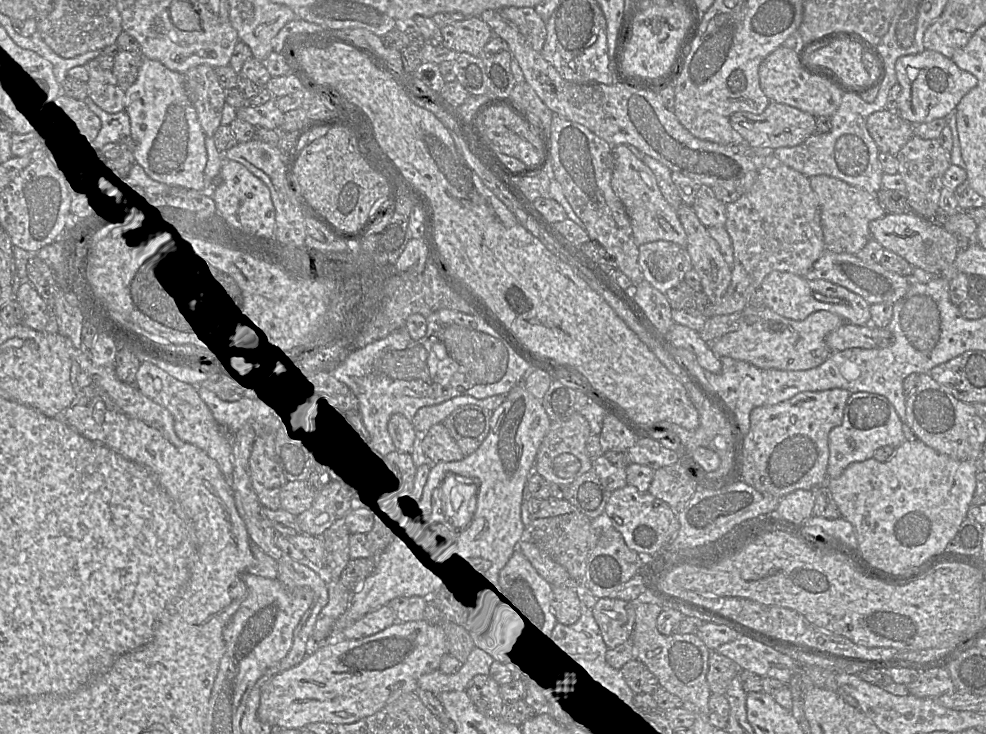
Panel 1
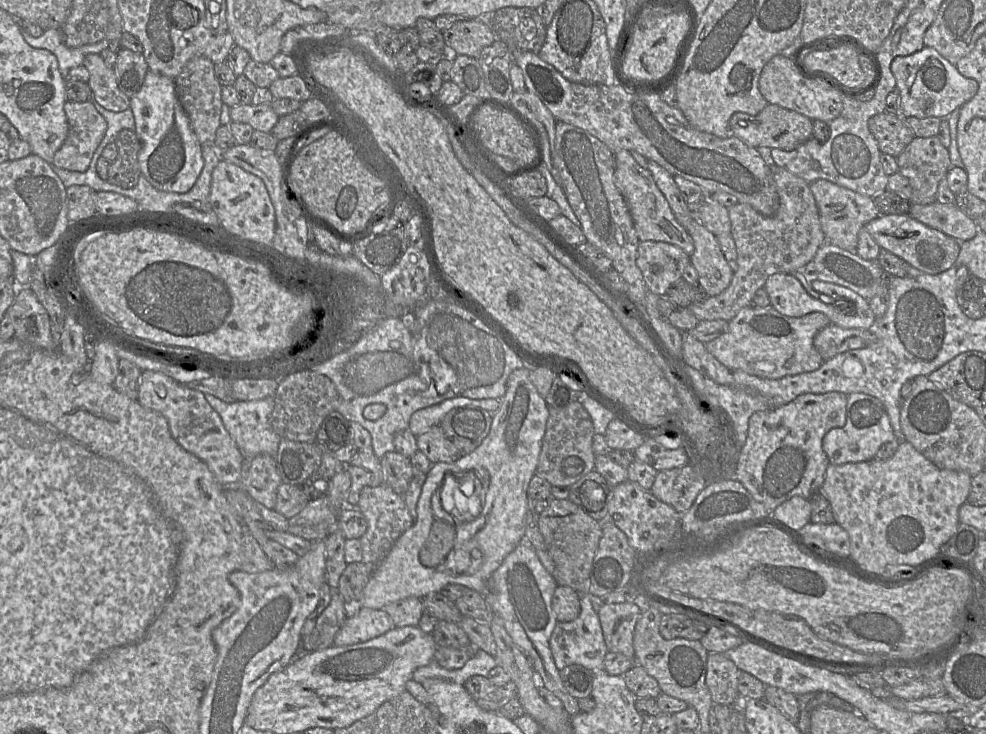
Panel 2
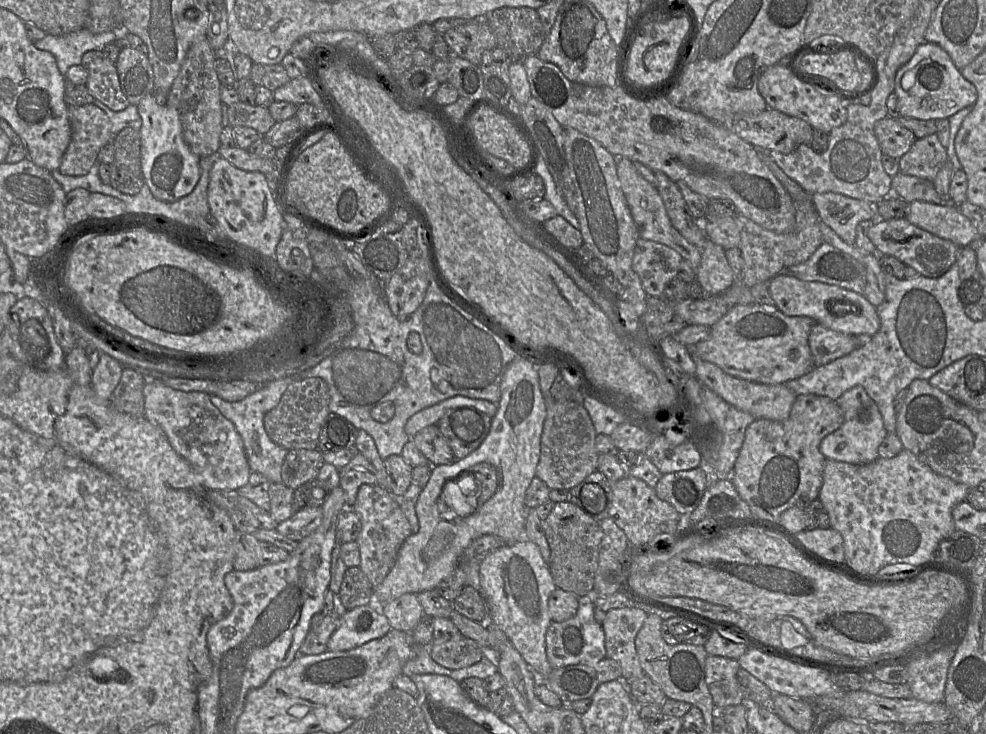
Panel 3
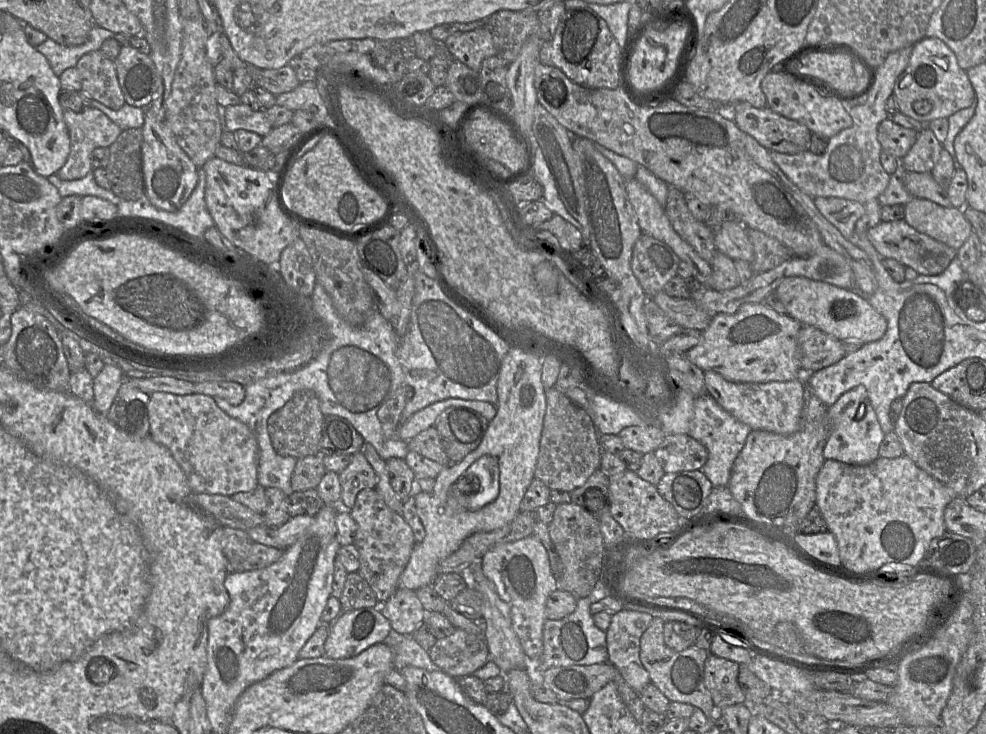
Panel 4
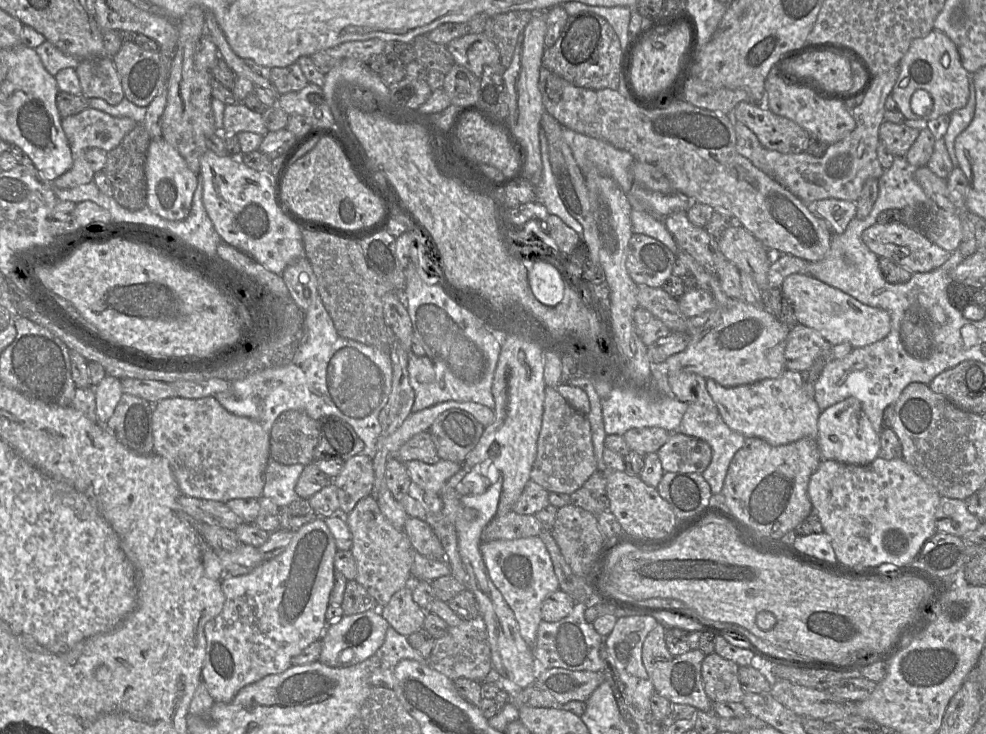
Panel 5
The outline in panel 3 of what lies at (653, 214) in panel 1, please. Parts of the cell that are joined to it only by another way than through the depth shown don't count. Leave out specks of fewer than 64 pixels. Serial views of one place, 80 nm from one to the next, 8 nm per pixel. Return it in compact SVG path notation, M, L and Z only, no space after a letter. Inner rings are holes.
M626 157L615 158L617 177L629 206L632 218L637 226L639 238L658 242L674 249L691 265L696 273L696 269L701 261L700 249L691 244L675 229L670 221L658 190L637 172L632 161Z

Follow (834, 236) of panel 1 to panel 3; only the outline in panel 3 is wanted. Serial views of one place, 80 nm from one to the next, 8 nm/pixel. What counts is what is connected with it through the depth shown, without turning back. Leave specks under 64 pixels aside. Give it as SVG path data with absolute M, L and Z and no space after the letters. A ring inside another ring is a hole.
M814 193L812 202L821 222L850 245L855 244L856 227L861 221L878 219L873 204L843 194Z

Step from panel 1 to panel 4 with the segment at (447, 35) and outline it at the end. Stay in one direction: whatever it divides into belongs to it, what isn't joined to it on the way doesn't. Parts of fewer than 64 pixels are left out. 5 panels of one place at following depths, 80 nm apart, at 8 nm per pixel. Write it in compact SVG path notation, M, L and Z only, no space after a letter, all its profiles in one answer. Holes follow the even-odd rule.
M484 27L451 34L445 44L453 57L475 71L485 58L498 54L493 38Z

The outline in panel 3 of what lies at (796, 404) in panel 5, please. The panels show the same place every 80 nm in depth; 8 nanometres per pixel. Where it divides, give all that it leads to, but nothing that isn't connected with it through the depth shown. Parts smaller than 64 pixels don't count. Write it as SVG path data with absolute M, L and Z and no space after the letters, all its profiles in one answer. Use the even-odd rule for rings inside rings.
M692 350L692 359L696 365L696 377L706 387L737 409L750 413L755 419L764 418L782 421L788 418L796 395L785 383L763 384L750 382L727 374L719 366L702 360Z

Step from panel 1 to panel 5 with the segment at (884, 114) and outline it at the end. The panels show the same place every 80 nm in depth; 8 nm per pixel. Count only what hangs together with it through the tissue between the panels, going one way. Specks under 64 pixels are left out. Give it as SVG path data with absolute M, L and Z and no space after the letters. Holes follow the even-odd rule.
M884 121L880 125L879 139L895 157L905 157L920 134L917 127L905 123Z

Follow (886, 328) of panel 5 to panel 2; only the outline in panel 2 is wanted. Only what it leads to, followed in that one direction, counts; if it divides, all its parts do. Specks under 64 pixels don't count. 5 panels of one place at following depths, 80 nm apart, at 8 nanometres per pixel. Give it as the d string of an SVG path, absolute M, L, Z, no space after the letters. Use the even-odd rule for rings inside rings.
M777 273L768 277L763 287L770 298L770 305L782 315L802 317L812 312L825 314L832 324L842 328L870 329L877 319L869 301L853 290L830 282L800 281L793 274Z

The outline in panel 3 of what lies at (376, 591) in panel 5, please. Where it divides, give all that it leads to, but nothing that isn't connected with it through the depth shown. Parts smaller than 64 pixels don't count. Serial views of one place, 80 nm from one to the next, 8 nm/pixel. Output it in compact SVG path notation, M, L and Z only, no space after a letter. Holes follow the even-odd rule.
M376 485L360 486L353 510L361 521L361 532L355 540L360 551L360 569L373 589L380 585L395 564L403 542L412 534L412 528L403 513L399 498Z

